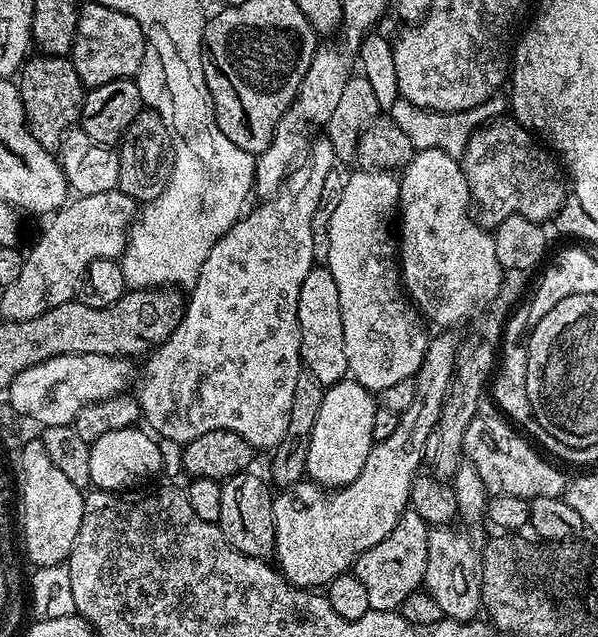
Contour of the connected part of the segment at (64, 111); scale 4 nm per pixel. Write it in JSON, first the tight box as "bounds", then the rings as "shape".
{"bounds":[18,53,86,152],"shape":[[[41,53],[29,57],[19,71],[18,85],[24,105],[26,124],[34,140],[38,140],[42,148],[53,152],[59,151],[60,141],[80,121],[86,93],[86,87],[82,84],[78,72],[74,72],[71,57]]]}

